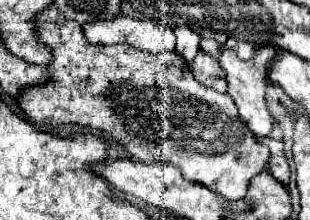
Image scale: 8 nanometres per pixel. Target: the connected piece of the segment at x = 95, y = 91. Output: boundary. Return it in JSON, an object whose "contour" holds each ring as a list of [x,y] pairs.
{"contour":[[[44,21],[44,23],[38,23],[36,27],[36,37],[38,41],[50,49],[52,53],[52,61],[46,65],[48,67],[48,81],[38,83],[38,85],[32,85],[32,87],[24,87],[22,93],[18,93],[16,97],[16,103],[18,107],[22,109],[22,113],[34,121],[38,127],[48,127],[48,125],[56,125],[56,123],[62,123],[62,125],[82,125],[82,127],[88,127],[88,129],[98,129],[102,131],[104,135],[108,137],[114,137],[122,143],[122,147],[138,161],[142,163],[152,163],[152,161],[164,161],[164,163],[172,163],[176,165],[180,171],[182,171],[182,177],[188,179],[188,181],[198,181],[198,183],[204,183],[208,185],[210,189],[218,191],[220,195],[224,195],[226,199],[244,199],[244,193],[246,193],[246,187],[248,187],[248,181],[266,169],[266,163],[268,163],[268,149],[262,147],[256,139],[254,139],[254,133],[248,129],[248,125],[244,125],[244,121],[240,119],[240,115],[236,113],[236,105],[232,101],[232,97],[228,93],[218,93],[218,91],[212,91],[212,89],[206,89],[202,87],[194,77],[192,77],[192,71],[188,67],[188,61],[184,57],[180,57],[178,53],[172,53],[172,55],[166,55],[166,53],[160,53],[160,55],[152,55],[152,53],[144,53],[144,51],[138,51],[136,47],[130,47],[130,45],[90,45],[84,37],[84,31],[82,31],[82,25],[78,21],[66,21],[64,25],[58,25],[58,23],[52,23],[52,21]]]}

